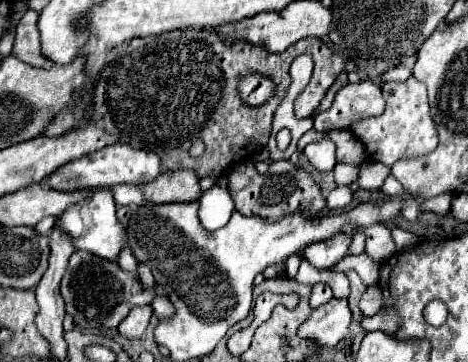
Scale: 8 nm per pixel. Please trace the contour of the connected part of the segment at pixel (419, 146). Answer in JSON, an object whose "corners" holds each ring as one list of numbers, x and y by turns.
{"corners":[[409,78,405,82,385,82,383,96,385,96,387,108,381,116,354,122,350,128,353,135,365,144,369,152,369,160,391,166,395,160,403,156,421,156,435,150,437,130,429,114,427,88,415,78]]}

